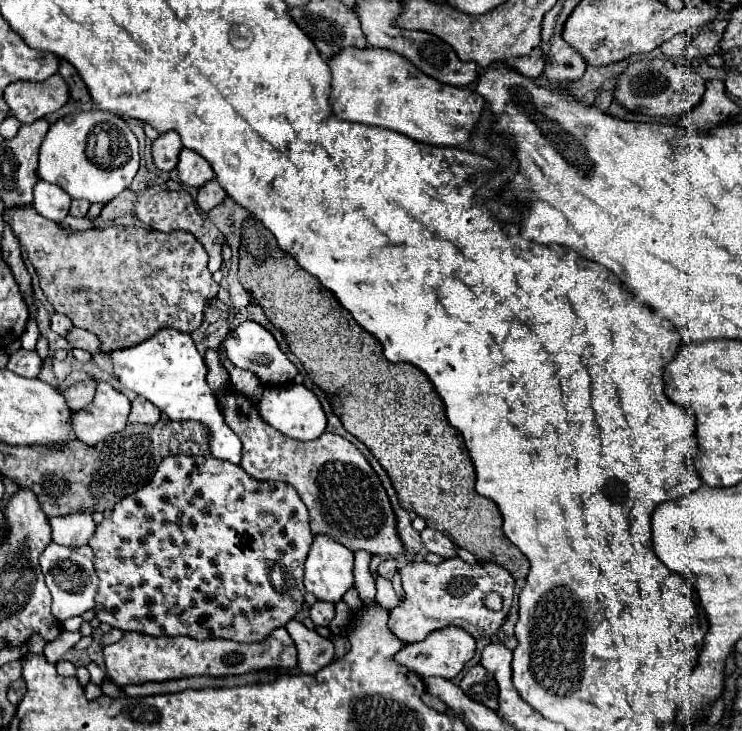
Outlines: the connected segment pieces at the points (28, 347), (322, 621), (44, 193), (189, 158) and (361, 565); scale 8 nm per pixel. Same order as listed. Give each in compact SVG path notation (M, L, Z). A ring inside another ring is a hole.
M29 319L25 330L20 337L22 348L26 351L35 351L39 337L39 329L35 319Z
M317 601L311 605L311 611L309 611L309 617L315 625L329 625L335 617L335 605L329 605L325 601Z
M39 179L39 183L35 185L33 207L37 209L39 215L59 223L69 215L69 203L71 203L71 197L59 185L47 183L43 179Z
M183 149L179 153L177 173L179 173L179 181L191 187L201 187L209 179L213 179L213 169L209 169L209 163L203 157L197 157L197 153L189 149Z
M359 550L354 553L354 557L354 588L364 603L371 603L375 601L376 595L375 578L369 570L371 554Z

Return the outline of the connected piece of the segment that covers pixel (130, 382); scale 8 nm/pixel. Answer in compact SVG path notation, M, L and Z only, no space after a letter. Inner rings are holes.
M165 329L155 333L149 341L129 349L117 349L111 353L115 375L139 397L151 401L157 409L161 409L171 421L199 421L209 429L209 451L213 457L239 463L241 461L241 441L239 437L225 425L221 411L217 409L215 397L205 383L205 361L197 351L191 335L185 335L177 329Z

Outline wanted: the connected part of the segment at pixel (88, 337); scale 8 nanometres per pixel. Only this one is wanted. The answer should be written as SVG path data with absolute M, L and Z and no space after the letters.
M77 327L71 329L71 333L67 335L67 341L69 341L71 347L79 347L83 351L89 351L91 355L103 355L101 341L93 333L89 333L85 329L77 329Z

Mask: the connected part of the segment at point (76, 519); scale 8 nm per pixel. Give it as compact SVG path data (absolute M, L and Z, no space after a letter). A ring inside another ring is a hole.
M77 513L69 517L53 517L49 519L53 529L53 541L61 545L81 547L87 545L91 535L95 533L95 521L89 513Z

